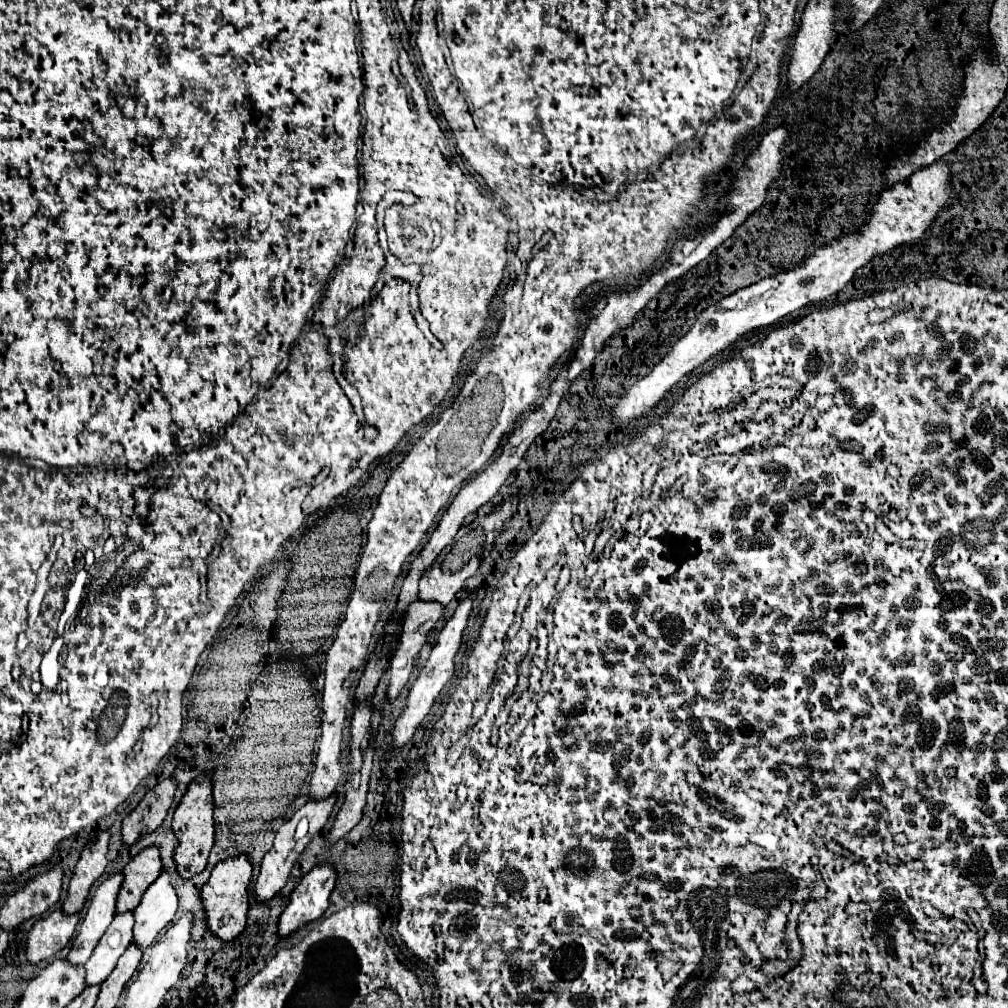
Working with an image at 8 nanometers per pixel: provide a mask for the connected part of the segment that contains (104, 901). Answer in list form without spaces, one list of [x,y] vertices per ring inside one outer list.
[[[113,873],[105,881],[101,881],[99,887],[95,889],[87,915],[67,955],[71,963],[83,965],[91,957],[97,941],[101,939],[109,923],[113,921],[115,909],[117,909],[117,891],[121,889],[121,879],[125,879],[123,873]]]

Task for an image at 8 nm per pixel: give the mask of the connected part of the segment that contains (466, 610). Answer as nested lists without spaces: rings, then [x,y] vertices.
[[[475,591],[469,593],[469,597],[459,603],[459,607],[455,609],[453,617],[451,617],[451,619],[445,623],[445,627],[441,629],[439,639],[437,639],[437,643],[435,643],[435,647],[433,647],[433,651],[431,651],[431,657],[429,657],[427,665],[421,669],[419,679],[413,683],[413,687],[411,687],[411,691],[409,691],[407,707],[405,707],[405,711],[401,713],[401,717],[397,719],[397,723],[395,723],[395,731],[393,731],[395,747],[403,747],[403,745],[413,737],[415,729],[419,727],[419,723],[425,719],[425,715],[429,713],[431,705],[435,703],[435,697],[441,693],[441,689],[443,689],[443,687],[447,685],[447,681],[453,677],[453,673],[455,673],[455,661],[453,661],[453,659],[455,659],[455,655],[457,655],[459,647],[461,647],[463,631],[465,631],[465,627],[467,627],[467,619],[469,619],[471,609],[473,609],[473,599],[475,599]]]

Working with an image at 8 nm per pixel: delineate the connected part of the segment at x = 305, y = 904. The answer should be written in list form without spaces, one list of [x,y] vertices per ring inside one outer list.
[[[317,863],[299,885],[293,889],[287,909],[279,919],[279,935],[287,937],[301,925],[321,917],[329,907],[329,895],[333,891],[337,873],[333,863]]]

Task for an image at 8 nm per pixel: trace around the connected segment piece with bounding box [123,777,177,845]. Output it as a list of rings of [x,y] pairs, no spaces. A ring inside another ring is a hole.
[[[167,777],[145,793],[139,805],[123,819],[123,841],[127,845],[133,845],[141,835],[155,831],[163,823],[173,803],[175,789],[177,789],[175,777]]]

